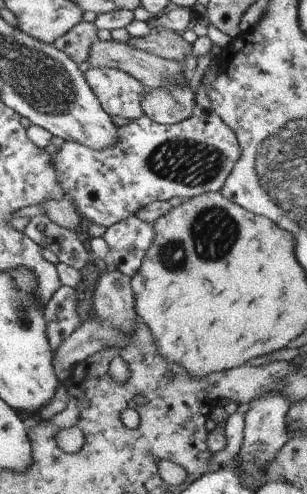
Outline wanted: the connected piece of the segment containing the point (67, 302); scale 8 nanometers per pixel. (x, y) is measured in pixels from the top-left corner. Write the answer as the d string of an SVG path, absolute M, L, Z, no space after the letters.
M60 285L47 301L47 305L42 308L45 317L45 337L51 351L55 351L61 345L61 341L67 339L80 326L81 322L75 311L76 302L74 289Z

